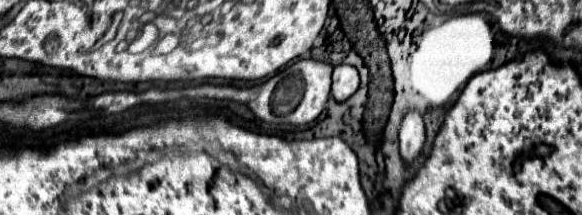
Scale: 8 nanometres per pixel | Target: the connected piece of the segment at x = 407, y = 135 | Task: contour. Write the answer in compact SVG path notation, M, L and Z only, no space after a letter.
M408 110L404 114L398 138L400 138L400 154L402 154L402 158L406 162L412 162L420 154L420 150L424 146L424 140L426 140L424 122L422 122L420 112Z

